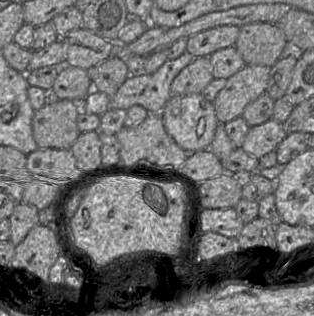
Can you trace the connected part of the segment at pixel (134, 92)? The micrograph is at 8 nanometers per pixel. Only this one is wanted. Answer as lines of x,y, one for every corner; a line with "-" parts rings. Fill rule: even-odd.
185,51
175,59
168,59
153,73
129,76
110,97
111,109
127,110
133,105
140,105
150,114
160,114
172,96
173,80
195,58

